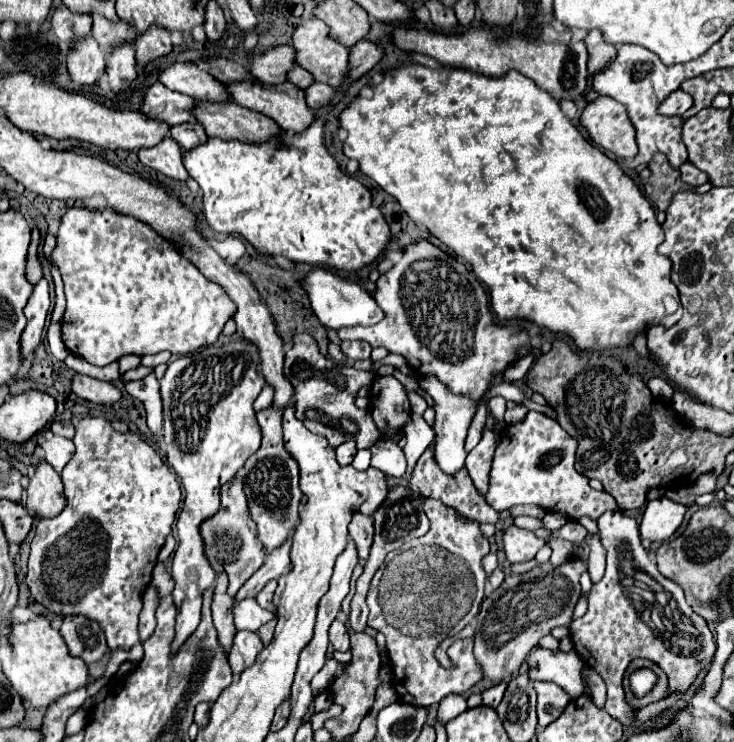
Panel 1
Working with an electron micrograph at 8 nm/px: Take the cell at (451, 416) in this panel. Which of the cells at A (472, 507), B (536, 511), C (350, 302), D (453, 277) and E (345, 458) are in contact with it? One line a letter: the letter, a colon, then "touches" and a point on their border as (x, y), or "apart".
A: touches (439, 465)
B: apart
C: apart
D: touches (448, 386)
E: apart

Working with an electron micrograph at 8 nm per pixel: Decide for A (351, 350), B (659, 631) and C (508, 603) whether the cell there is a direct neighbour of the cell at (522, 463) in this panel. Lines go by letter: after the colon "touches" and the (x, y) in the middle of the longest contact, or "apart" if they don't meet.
A: apart
B: touches (601, 514)
C: apart

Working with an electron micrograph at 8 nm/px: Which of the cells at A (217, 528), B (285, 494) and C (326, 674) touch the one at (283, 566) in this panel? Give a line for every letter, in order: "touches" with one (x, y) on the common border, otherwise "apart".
A: touches (258, 568)
B: touches (279, 545)
C: apart

